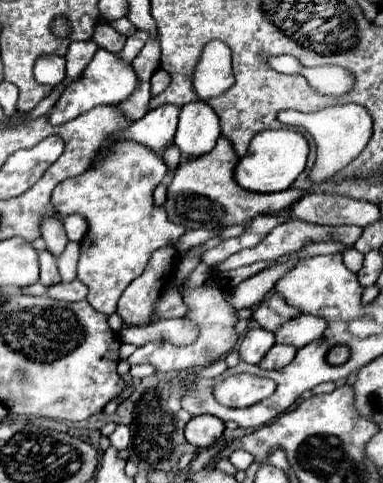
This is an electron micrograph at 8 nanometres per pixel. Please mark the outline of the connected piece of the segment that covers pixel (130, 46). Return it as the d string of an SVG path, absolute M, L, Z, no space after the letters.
M137 31L135 35L131 35L131 37L127 39L123 51L119 53L121 59L125 59L127 63L131 63L131 61L135 59L135 55L141 51L141 47L145 45L145 41L149 41L149 39L155 39L155 35L151 35L151 33L147 33L147 31Z

